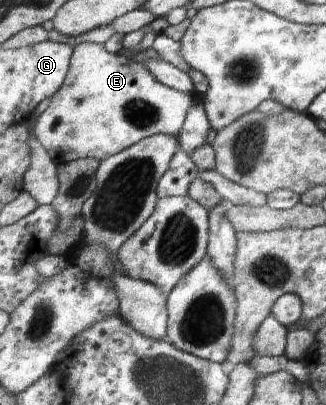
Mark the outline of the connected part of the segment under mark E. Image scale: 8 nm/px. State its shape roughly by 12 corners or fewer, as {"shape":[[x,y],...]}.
{"shape":[[86,41],[34,118],[55,164],[178,137],[194,95]]}

